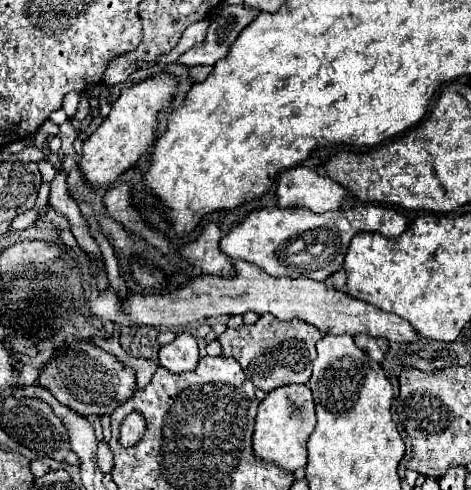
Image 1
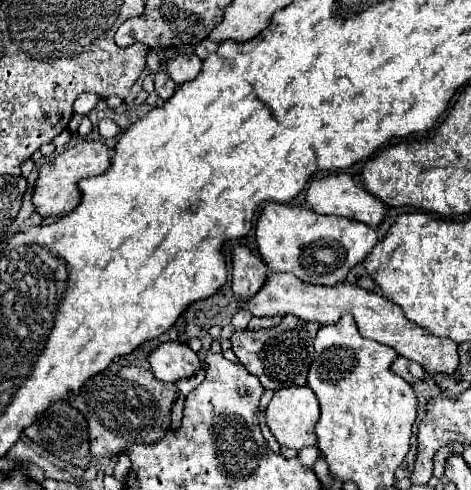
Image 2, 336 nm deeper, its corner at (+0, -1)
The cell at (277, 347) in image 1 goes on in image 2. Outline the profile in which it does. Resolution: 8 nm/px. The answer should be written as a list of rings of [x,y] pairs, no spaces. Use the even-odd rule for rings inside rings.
[[[285,315],[281,325],[271,329],[259,329],[259,331],[233,331],[231,345],[233,353],[241,359],[243,367],[259,377],[261,385],[265,389],[281,389],[291,385],[305,385],[307,383],[307,371],[313,361],[313,339],[319,331],[319,323],[307,323],[299,321],[295,315]]]

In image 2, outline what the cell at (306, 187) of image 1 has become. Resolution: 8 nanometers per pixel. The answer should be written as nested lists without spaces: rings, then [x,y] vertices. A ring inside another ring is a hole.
[[[347,173],[313,179],[309,189],[307,189],[307,203],[315,213],[341,215],[341,217],[361,221],[361,223],[371,225],[371,227],[381,225],[385,219],[385,205],[375,195],[371,195],[367,189],[363,189],[359,183],[355,183],[353,177]]]

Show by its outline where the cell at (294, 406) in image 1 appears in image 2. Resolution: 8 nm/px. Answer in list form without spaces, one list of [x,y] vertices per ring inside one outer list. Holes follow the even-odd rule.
[[[303,385],[303,387],[285,387],[275,391],[267,411],[267,425],[271,429],[271,433],[275,435],[275,439],[279,441],[279,445],[283,447],[291,447],[291,449],[303,449],[303,447],[313,447],[317,445],[317,437],[315,437],[315,421],[319,419],[319,403],[315,393]]]

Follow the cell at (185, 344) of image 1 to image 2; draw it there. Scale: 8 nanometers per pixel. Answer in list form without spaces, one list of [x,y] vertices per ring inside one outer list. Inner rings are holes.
[[[161,343],[151,355],[149,365],[159,381],[177,383],[201,369],[199,355],[185,343]]]

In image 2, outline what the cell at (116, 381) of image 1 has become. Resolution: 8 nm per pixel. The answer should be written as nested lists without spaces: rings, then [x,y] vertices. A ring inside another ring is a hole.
[[[113,363],[107,371],[91,377],[79,395],[69,397],[69,403],[85,413],[85,419],[89,421],[91,455],[101,459],[117,457],[133,443],[157,443],[163,439],[171,425],[171,409],[177,395],[177,385],[157,381],[151,371]]]

